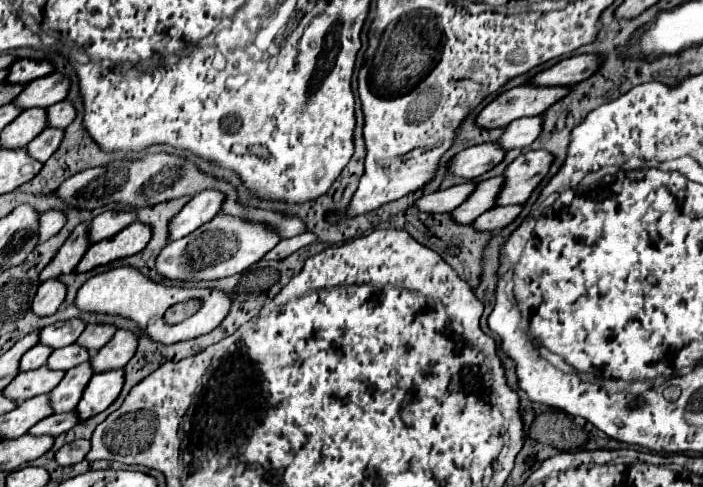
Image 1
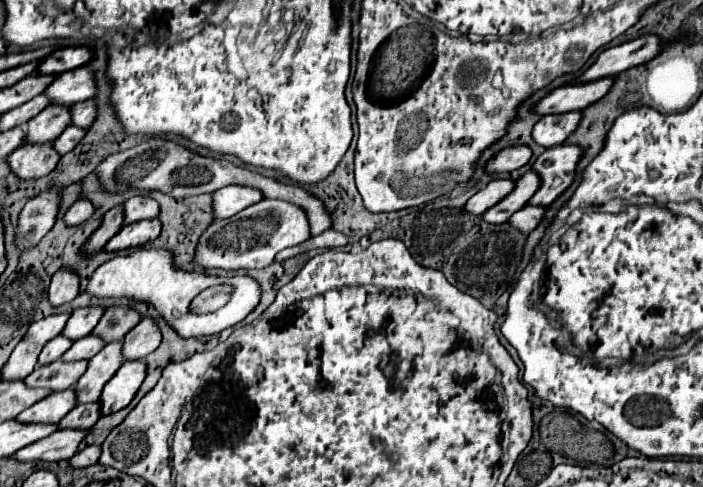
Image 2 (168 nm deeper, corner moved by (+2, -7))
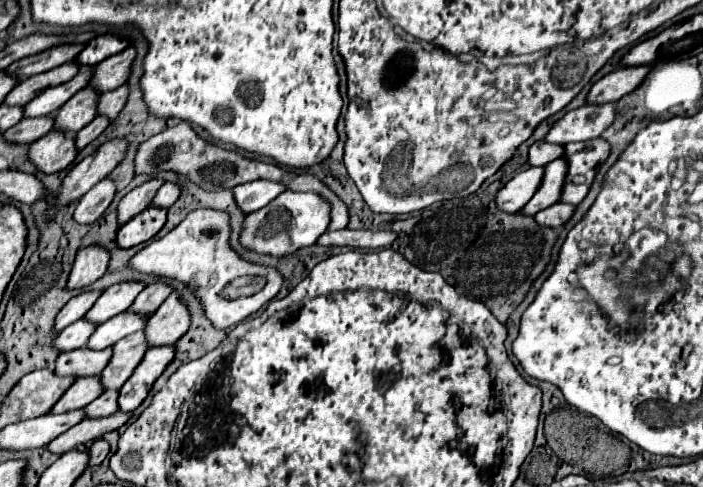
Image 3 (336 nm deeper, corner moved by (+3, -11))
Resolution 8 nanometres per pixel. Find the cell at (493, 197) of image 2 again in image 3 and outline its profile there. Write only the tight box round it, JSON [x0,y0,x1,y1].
[497,166,545,212]

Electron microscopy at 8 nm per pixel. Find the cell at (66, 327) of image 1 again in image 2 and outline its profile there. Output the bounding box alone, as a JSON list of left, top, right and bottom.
[60,306,104,342]

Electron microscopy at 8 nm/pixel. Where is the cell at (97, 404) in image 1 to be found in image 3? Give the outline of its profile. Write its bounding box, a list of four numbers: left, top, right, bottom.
[119,346,175,412]

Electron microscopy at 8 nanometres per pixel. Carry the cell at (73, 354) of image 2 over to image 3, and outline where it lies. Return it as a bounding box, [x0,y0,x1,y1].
[87,312,153,350]

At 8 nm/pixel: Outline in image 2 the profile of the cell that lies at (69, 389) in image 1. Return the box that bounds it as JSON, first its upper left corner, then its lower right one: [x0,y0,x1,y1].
[74,340,122,404]

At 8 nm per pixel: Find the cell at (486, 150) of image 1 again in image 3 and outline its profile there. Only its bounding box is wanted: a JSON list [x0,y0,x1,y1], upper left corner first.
[529,140,565,166]

